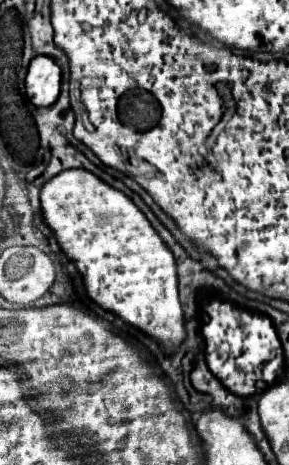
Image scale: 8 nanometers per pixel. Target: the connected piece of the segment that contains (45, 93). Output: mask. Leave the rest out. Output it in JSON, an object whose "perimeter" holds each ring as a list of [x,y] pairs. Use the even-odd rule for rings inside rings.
{"perimeter":[[[36,55],[28,67],[26,75],[26,95],[36,107],[50,107],[58,95],[60,95],[60,79],[62,79],[62,69],[54,59],[46,59],[46,55]]]}

